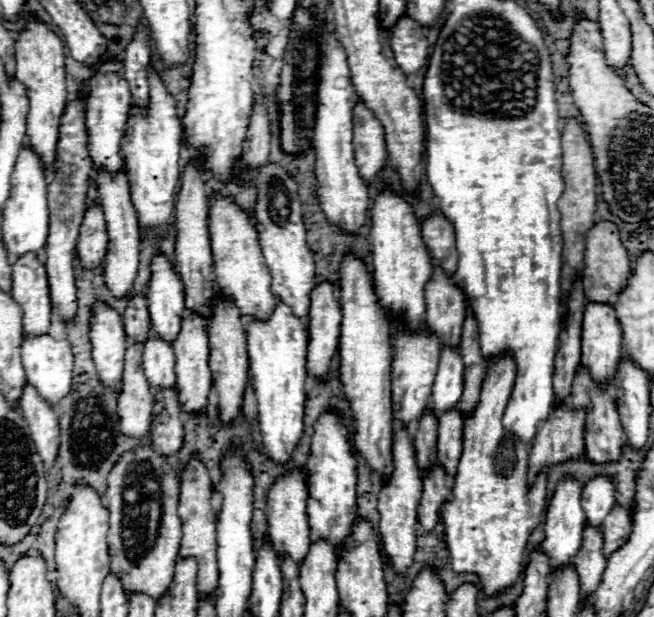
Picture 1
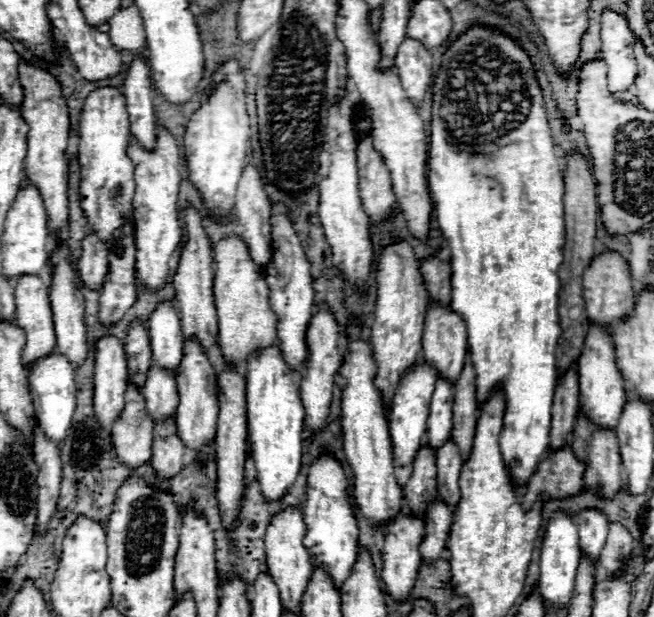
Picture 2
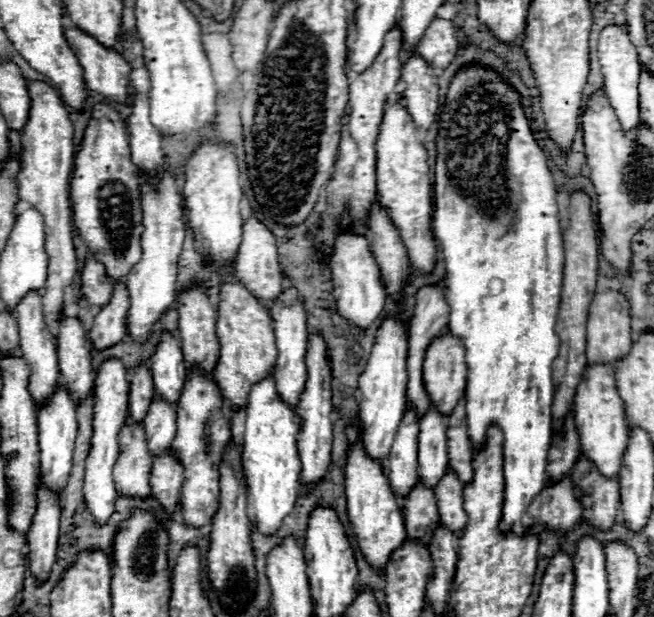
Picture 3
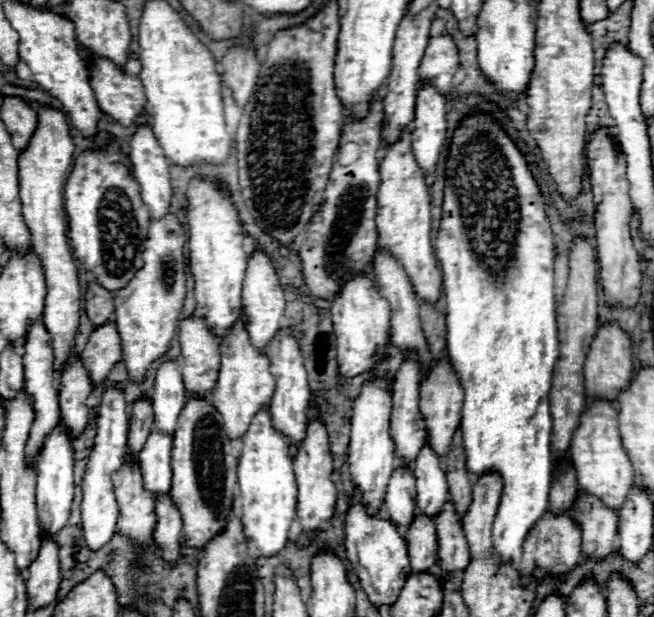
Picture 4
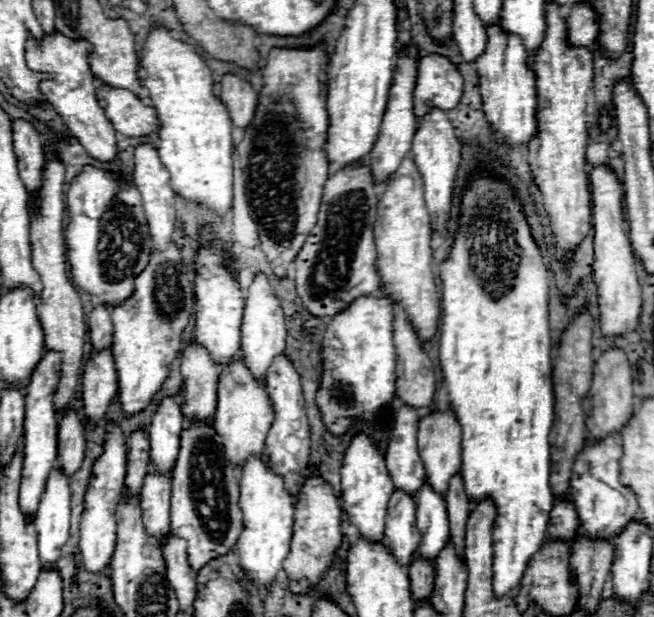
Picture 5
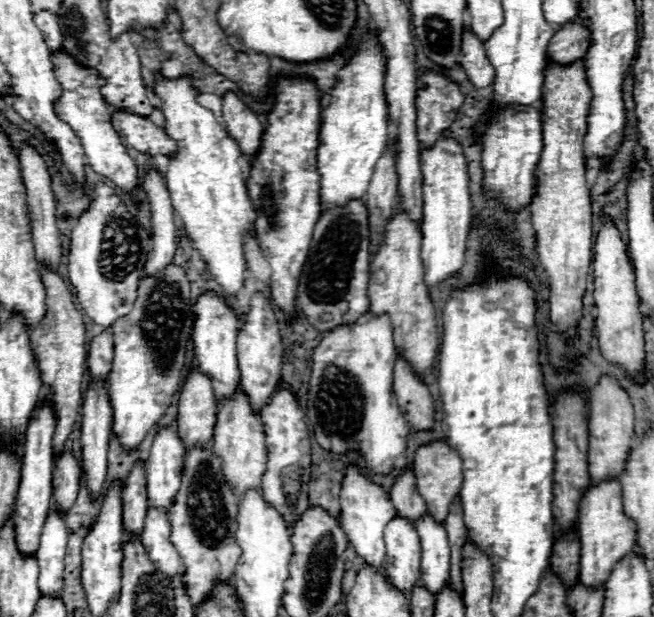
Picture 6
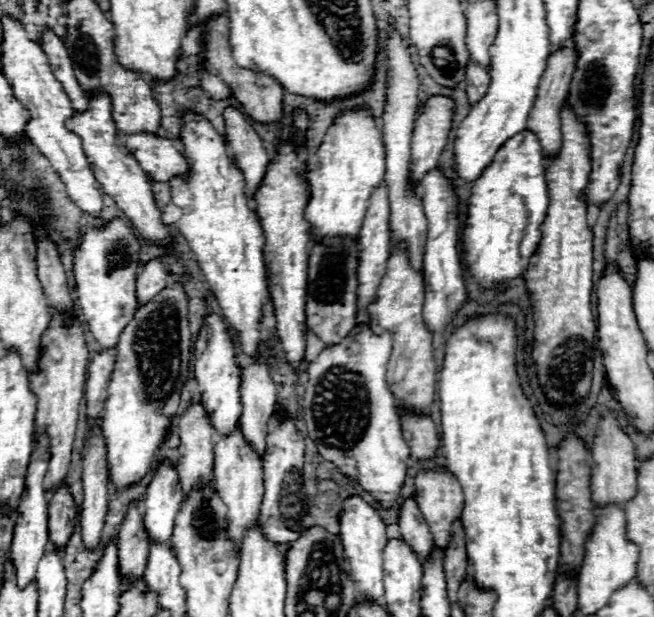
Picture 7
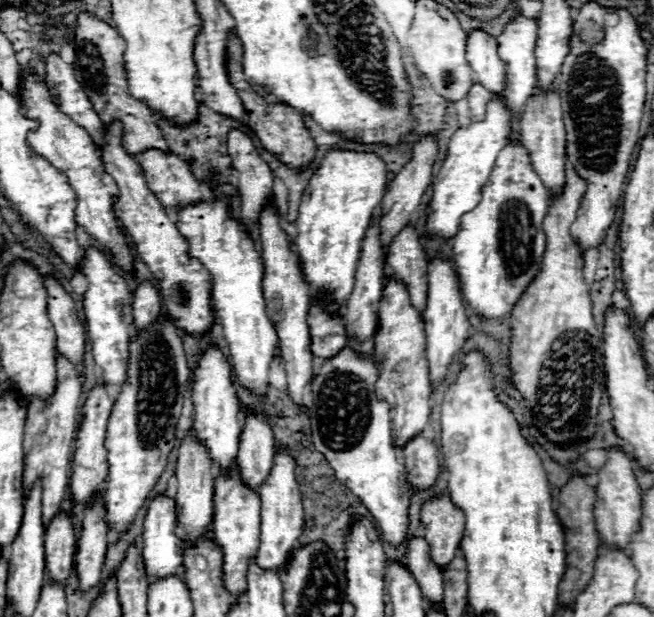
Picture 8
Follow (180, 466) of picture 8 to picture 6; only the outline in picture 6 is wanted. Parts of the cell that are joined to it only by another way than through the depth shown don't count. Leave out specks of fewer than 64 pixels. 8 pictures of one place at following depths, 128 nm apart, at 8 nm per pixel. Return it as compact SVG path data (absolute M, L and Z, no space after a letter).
M194 364L180 388L178 398L178 434L186 448L208 446L212 442L212 430L216 424L218 402L212 382Z

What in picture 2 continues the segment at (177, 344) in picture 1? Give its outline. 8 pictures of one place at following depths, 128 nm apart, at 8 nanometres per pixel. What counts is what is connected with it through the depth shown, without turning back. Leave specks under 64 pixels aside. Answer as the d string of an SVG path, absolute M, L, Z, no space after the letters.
M196 338L184 340L184 356L180 362L180 370L176 376L178 382L178 408L176 408L176 424L180 440L196 450L202 456L200 448L206 440L214 438L216 434L216 420L218 420L218 390L216 390L216 374L214 368Z

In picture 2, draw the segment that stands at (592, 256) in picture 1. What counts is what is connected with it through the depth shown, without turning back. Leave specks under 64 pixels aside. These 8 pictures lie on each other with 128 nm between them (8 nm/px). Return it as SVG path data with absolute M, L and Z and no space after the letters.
M606 250L606 252L596 254L592 258L592 264L584 270L582 296L586 302L586 316L602 326L610 328L614 322L628 316L634 308L634 292L632 292L630 268L628 268L626 260L614 250Z

